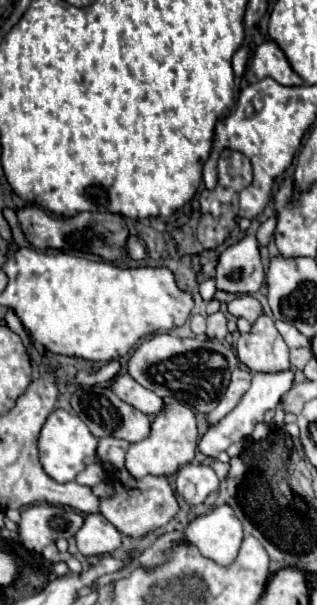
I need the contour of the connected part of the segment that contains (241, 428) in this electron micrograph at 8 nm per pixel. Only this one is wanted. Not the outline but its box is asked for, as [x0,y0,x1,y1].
[198,370,294,458]

